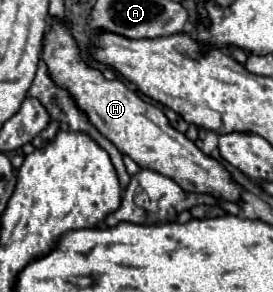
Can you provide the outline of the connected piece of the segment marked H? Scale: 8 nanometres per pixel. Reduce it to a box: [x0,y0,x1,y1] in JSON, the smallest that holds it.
[42,25,244,203]

